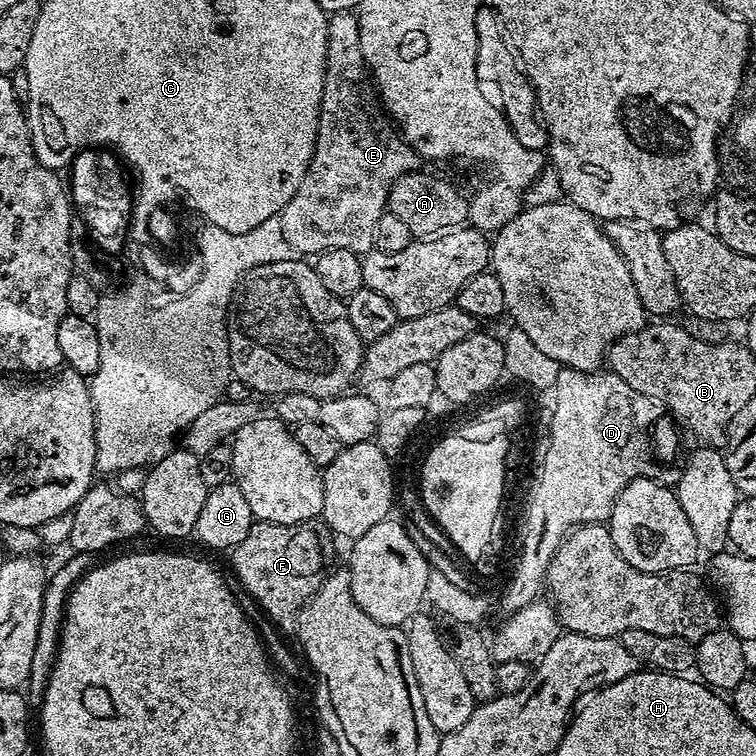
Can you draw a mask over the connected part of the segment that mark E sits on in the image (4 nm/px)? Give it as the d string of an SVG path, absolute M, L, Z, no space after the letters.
M352 10L331 13L328 18L326 70L316 145L298 190L280 212L282 234L286 234L290 246L294 246L297 254L319 254L326 250L354 250L361 254L373 251L375 244L372 243L376 240L380 219L386 216L391 187L406 173L417 171L421 164L422 157L407 144L380 103L380 97L370 79L368 63L362 54L357 13Z

